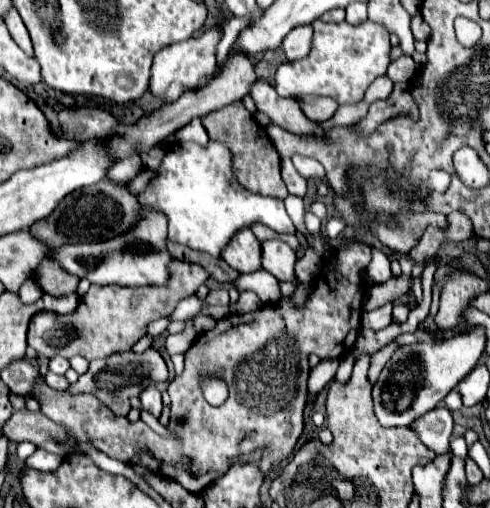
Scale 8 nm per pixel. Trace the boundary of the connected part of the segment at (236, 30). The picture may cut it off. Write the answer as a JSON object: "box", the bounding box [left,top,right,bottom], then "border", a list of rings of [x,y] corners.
{"box":[216,17,249,63],"border":[[[232,17],[223,27],[223,34],[217,46],[216,60],[221,63],[226,58],[241,30],[249,25],[249,19]]]}

